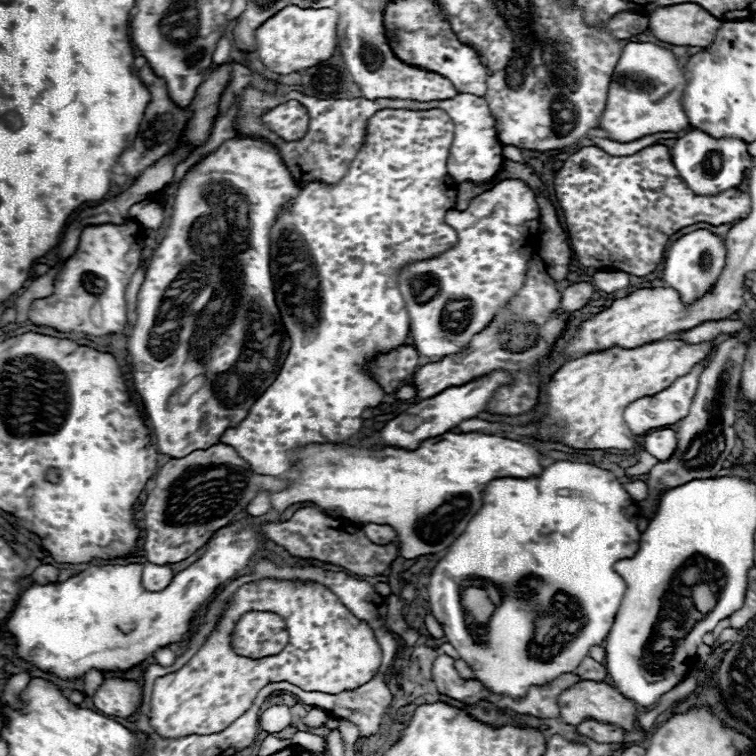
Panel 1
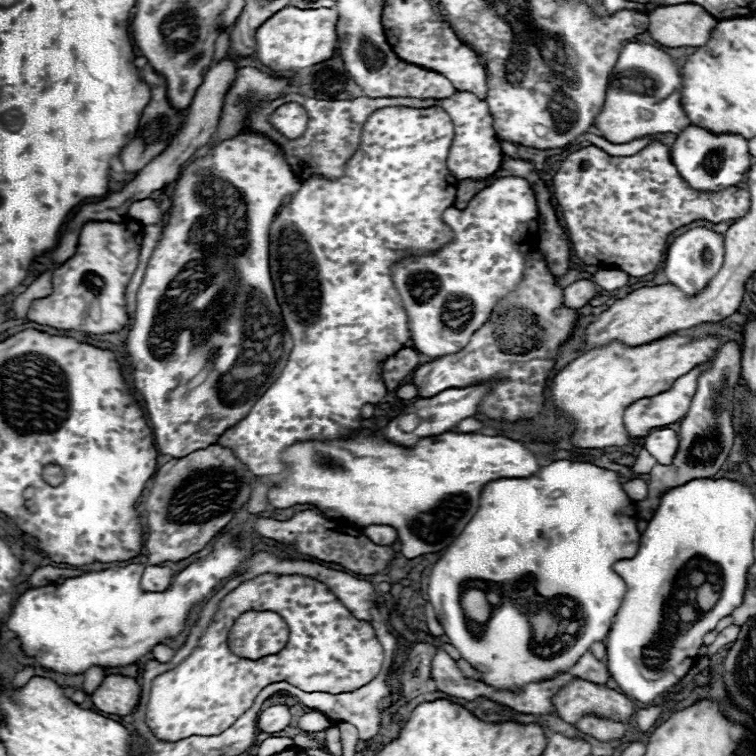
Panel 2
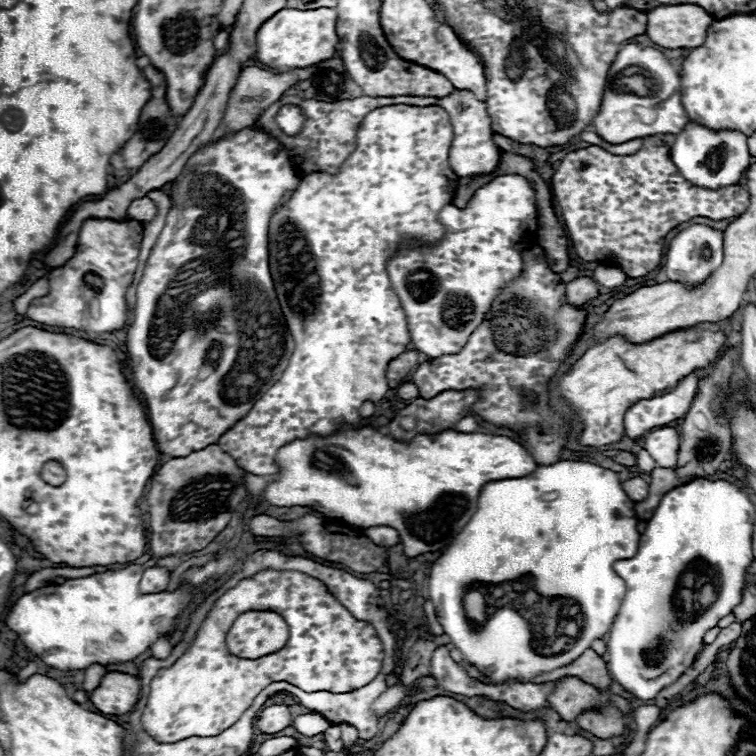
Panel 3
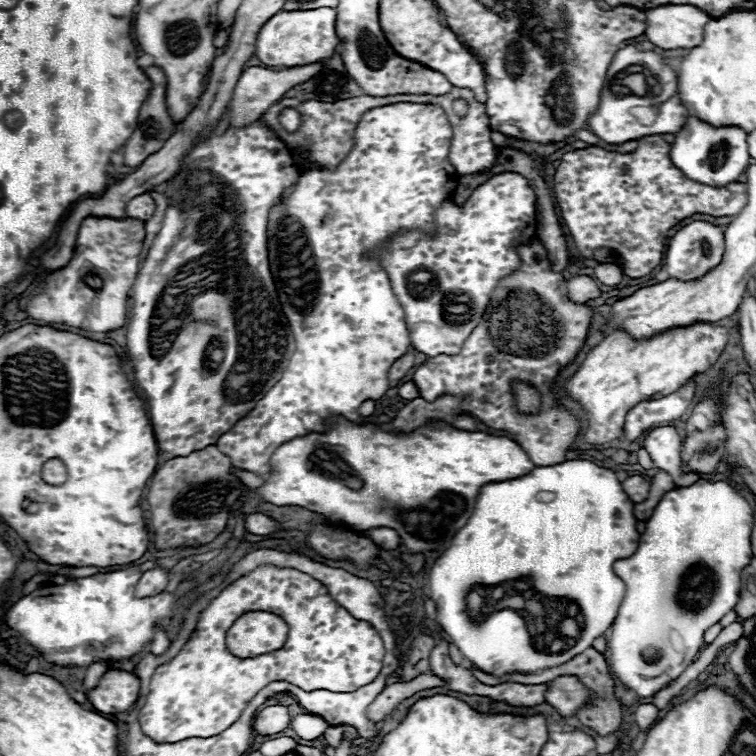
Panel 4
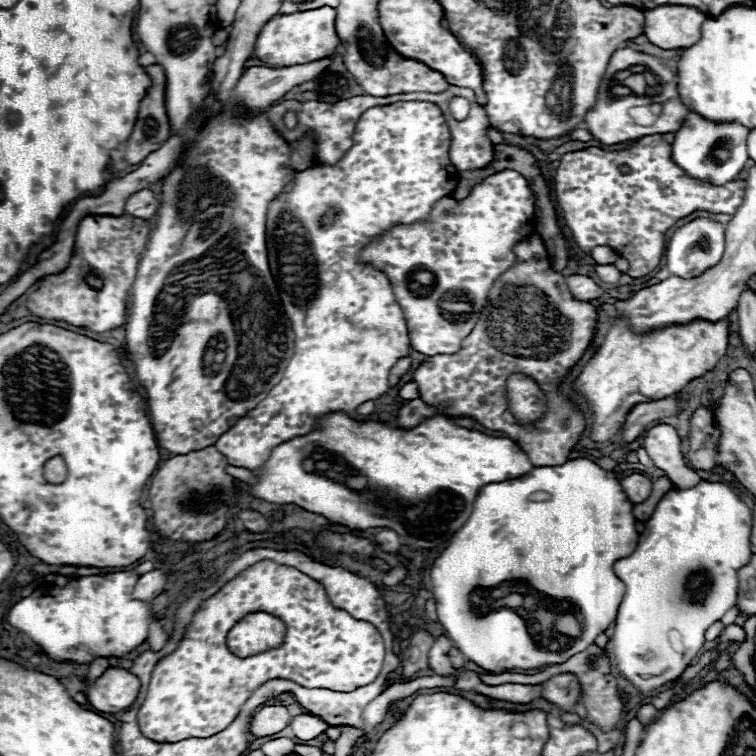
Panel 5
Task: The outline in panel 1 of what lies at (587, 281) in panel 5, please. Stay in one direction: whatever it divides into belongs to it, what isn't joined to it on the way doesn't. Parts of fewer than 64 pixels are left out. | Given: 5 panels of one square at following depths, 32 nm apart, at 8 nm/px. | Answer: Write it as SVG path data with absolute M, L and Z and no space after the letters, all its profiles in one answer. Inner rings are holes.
M578 282L578 284L572 284L568 286L564 292L562 292L562 300L560 300L560 312L564 314L572 314L580 308L584 308L590 298L594 294L594 286L588 284L588 282Z

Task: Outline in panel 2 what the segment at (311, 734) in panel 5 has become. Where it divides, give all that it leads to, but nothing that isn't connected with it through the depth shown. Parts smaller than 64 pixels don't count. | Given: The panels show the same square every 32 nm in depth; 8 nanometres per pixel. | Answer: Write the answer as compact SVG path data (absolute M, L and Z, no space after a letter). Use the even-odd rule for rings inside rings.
M310 710L308 714L304 714L298 720L298 726L300 726L300 730L312 734L312 732L318 732L318 730L328 728L328 718L322 712L318 712L318 710Z

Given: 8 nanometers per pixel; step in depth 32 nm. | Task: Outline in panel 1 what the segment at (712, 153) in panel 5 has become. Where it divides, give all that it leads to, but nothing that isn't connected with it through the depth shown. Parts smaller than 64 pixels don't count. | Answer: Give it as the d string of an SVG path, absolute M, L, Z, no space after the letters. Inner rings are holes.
M692 128L686 136L678 138L676 144L670 148L672 162L682 176L682 180L688 184L692 192L698 192L698 196L716 196L722 194L730 188L736 188L742 184L744 170L750 168L750 152L746 142L736 140L736 138L710 138L708 134Z

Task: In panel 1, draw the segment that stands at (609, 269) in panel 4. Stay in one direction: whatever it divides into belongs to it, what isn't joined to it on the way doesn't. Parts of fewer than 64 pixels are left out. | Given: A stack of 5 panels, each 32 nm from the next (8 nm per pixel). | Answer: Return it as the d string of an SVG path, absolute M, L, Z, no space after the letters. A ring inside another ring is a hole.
M596 272L592 276L592 284L606 292L612 294L616 290L624 290L630 286L630 276L626 276L626 272Z

